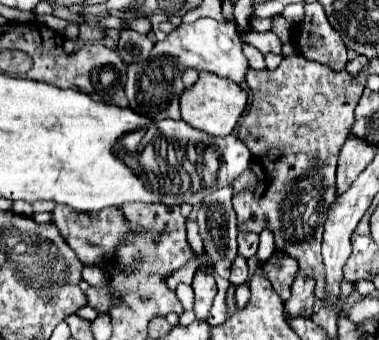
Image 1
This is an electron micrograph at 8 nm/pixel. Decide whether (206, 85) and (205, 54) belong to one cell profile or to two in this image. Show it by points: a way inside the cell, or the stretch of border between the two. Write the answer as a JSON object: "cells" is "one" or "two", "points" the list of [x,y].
{"cells":"two","points":[[198,71],[214,72],[215,74],[218,74],[221,78],[228,78],[229,80],[233,80],[233,82],[236,82],[238,85],[245,86]]}

